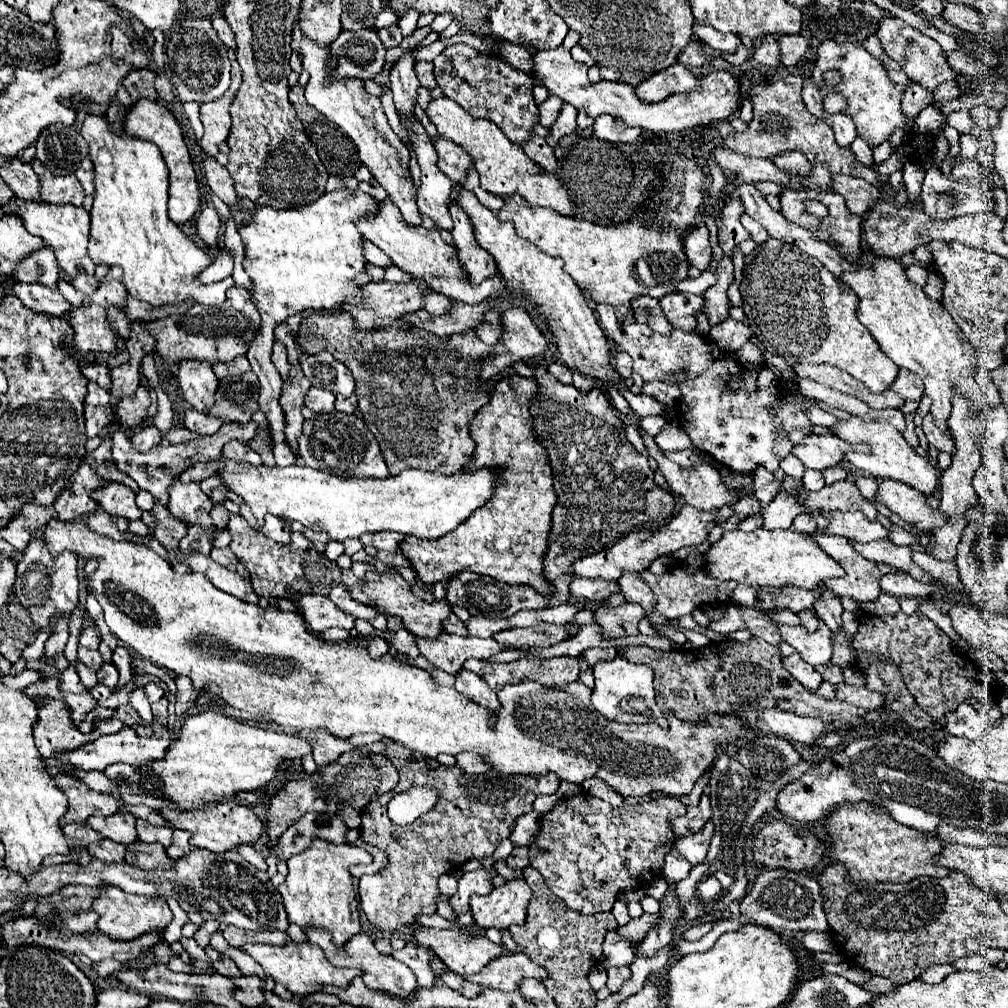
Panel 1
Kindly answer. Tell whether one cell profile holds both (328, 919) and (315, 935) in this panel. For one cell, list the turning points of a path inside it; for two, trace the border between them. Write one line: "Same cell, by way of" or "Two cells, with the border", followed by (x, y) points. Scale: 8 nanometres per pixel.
Two cells, with the border (305, 931), (305, 929), (310, 928), (321, 928), (323, 931), (328, 931), (332, 935), (333, 943), (339, 949), (344, 948), (356, 934), (363, 931)

